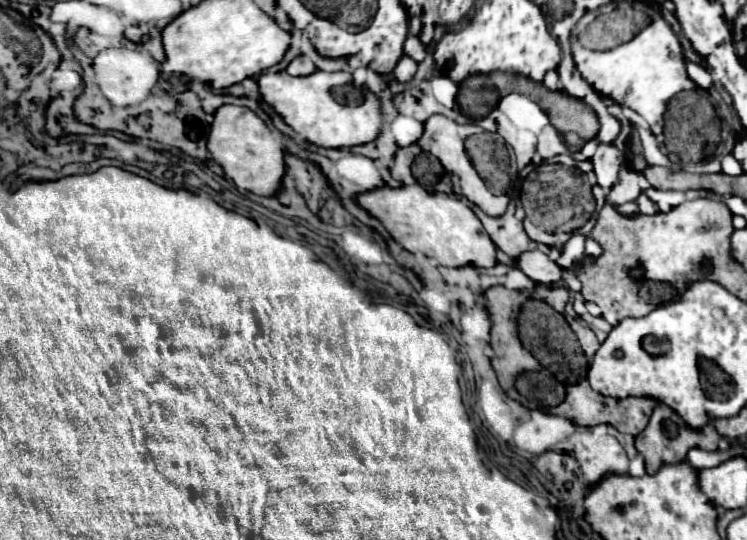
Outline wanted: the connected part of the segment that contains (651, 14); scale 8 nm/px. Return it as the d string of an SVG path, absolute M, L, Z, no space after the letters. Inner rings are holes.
M636 4L636 8L650 18L650 24L642 28L630 42L606 52L594 52L580 46L578 40L572 40L572 56L582 78L586 78L586 82L590 82L590 86L594 86L598 94L632 108L650 126L656 124L662 126L664 122L662 114L666 110L668 100L682 90L692 90L696 84L686 74L682 60L682 46L678 42L678 36L668 26L668 22L652 6Z

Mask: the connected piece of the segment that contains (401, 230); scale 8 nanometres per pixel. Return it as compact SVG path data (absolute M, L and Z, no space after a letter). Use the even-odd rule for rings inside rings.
M415 182L412 186L400 188L374 188L356 196L370 216L380 220L388 234L406 250L418 250L426 256L434 256L442 266L460 268L490 268L496 264L496 246L482 228L478 216L458 198L424 190Z

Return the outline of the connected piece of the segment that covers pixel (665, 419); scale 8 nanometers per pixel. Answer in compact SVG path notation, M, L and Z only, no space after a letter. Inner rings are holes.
M658 404L654 408L654 414L648 422L648 426L636 436L636 450L644 456L646 460L646 472L648 474L656 474L656 470L664 464L676 464L676 462L682 462L686 452L690 448L702 448L702 450L718 450L718 442L720 442L720 436L718 432L714 430L712 424L706 424L702 426L702 430L694 430L694 428L688 428L684 426L682 418L670 410L666 404ZM668 434L672 438L668 438Z

